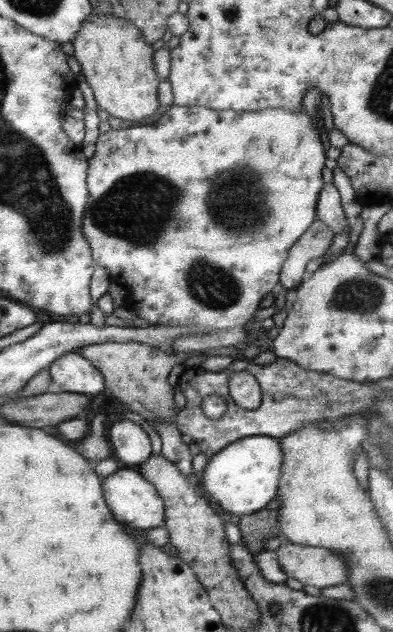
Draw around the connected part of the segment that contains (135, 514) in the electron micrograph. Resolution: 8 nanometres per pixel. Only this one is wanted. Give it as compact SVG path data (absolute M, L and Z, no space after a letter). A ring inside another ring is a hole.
M118 468L114 473L103 477L102 487L103 499L120 525L144 531L163 526L166 518L163 498L156 492L155 485L140 472Z

